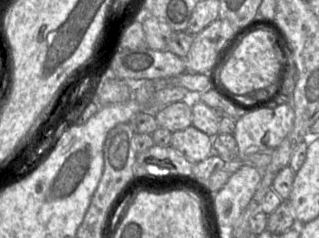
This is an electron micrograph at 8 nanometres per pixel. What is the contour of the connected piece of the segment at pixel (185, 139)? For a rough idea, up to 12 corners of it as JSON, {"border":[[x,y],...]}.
{"border":[[190,125],[170,145],[198,163],[213,154],[212,137]]}

